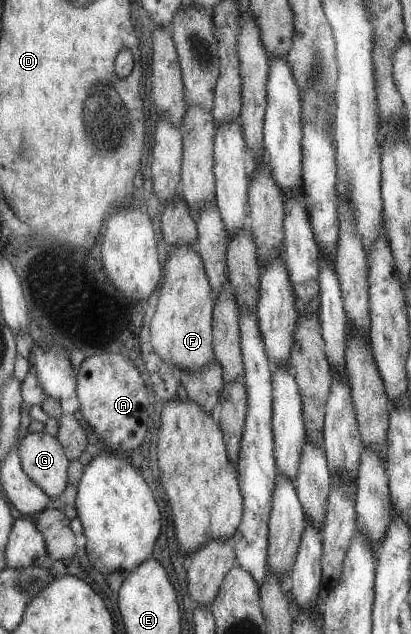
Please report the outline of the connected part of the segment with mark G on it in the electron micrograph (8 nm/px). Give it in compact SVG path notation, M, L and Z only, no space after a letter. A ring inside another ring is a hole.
M27 432L16 447L22 470L48 496L58 497L67 485L67 455L55 436L45 432Z

